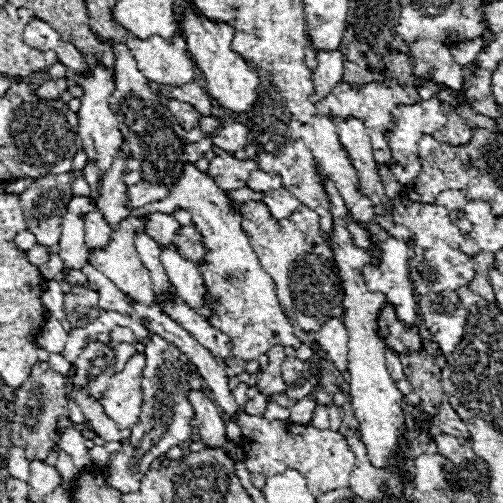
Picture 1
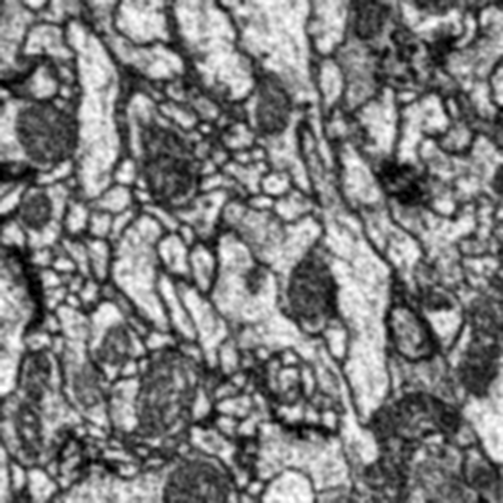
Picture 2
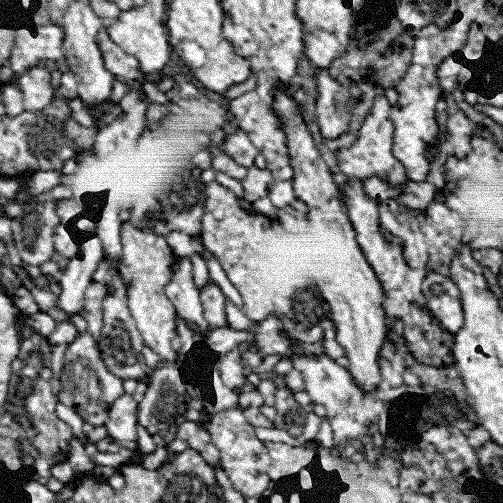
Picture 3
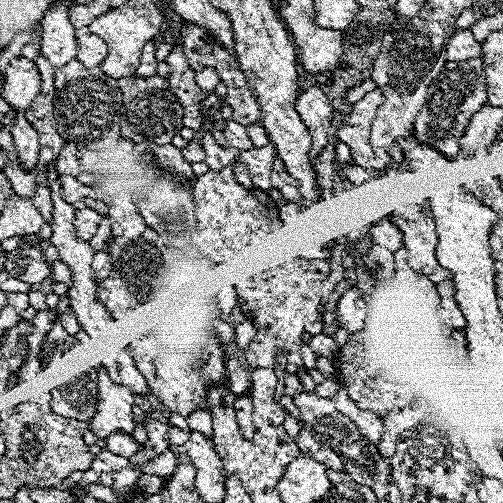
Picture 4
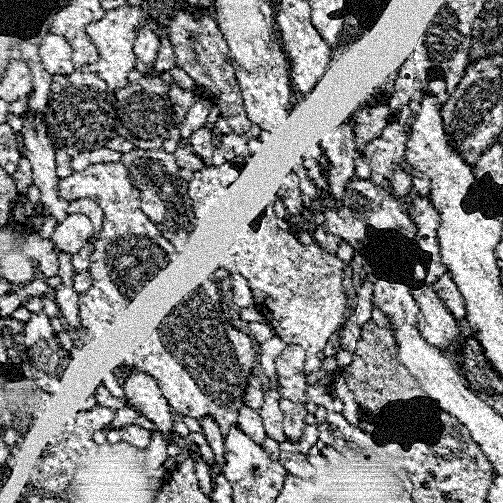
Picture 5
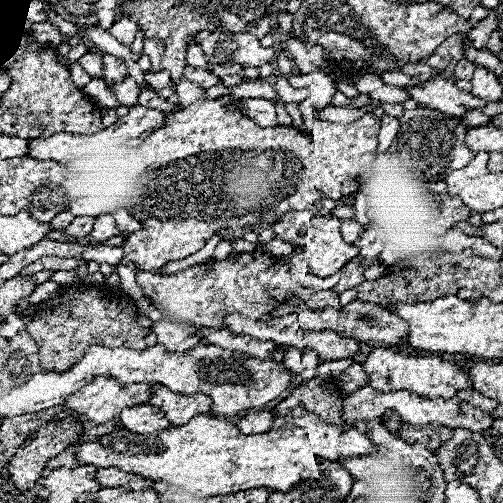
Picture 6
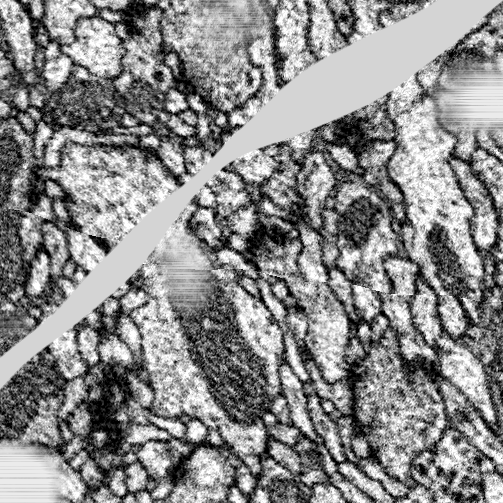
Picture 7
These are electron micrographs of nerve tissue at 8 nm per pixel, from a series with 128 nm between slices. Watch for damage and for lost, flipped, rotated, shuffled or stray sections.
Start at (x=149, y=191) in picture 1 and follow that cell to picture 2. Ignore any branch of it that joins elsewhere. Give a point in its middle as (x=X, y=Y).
(x=117, y=198)

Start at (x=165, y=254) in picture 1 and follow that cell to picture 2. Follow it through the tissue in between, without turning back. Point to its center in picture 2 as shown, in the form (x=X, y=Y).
(x=212, y=329)

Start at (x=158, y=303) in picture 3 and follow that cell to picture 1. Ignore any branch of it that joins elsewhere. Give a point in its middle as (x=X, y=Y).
(x=119, y=261)

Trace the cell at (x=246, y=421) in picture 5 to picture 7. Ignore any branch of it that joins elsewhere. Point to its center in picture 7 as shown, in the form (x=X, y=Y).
(x=283, y=453)

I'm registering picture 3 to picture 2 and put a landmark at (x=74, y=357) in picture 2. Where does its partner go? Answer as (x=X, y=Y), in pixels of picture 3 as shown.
(x=71, y=366)

